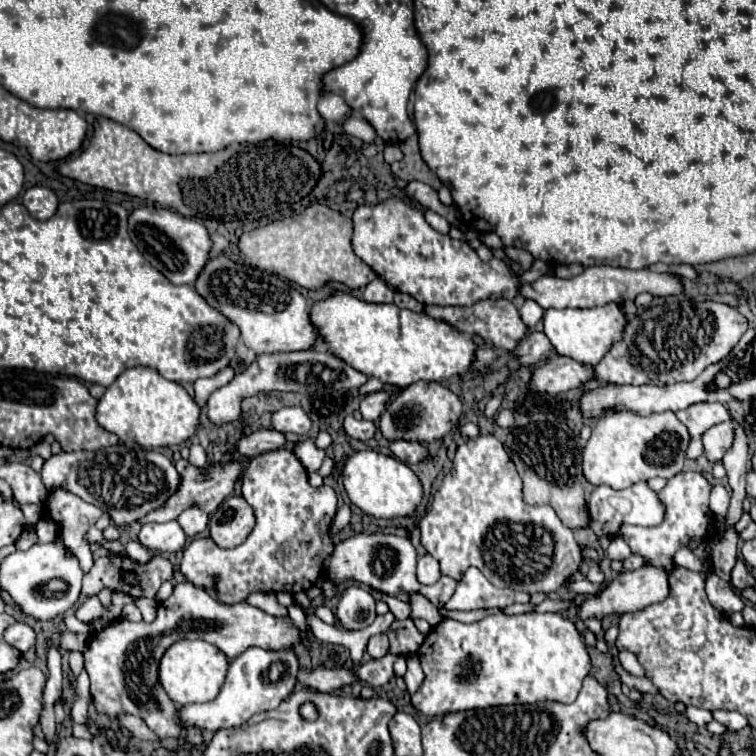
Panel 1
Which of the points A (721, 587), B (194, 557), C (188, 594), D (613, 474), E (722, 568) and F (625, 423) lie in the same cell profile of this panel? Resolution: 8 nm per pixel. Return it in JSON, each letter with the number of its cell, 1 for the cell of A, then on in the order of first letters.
{"A":1,"B":2,"C":3,"D":4,"E":5,"F":4}

